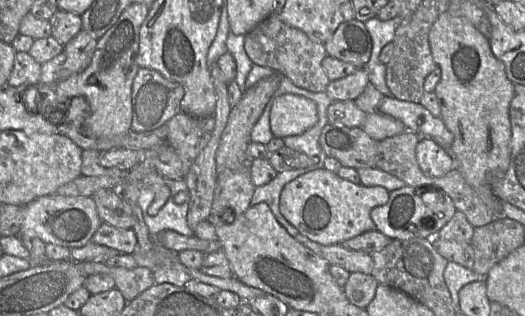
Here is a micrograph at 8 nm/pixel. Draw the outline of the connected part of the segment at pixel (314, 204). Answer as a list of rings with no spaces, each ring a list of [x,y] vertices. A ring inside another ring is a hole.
[[[325,168],[316,169],[292,180],[283,188],[279,208],[284,218],[302,235],[322,245],[340,244],[362,233],[376,230],[370,213],[373,208],[385,205],[389,191],[382,186],[365,187],[339,177]]]

